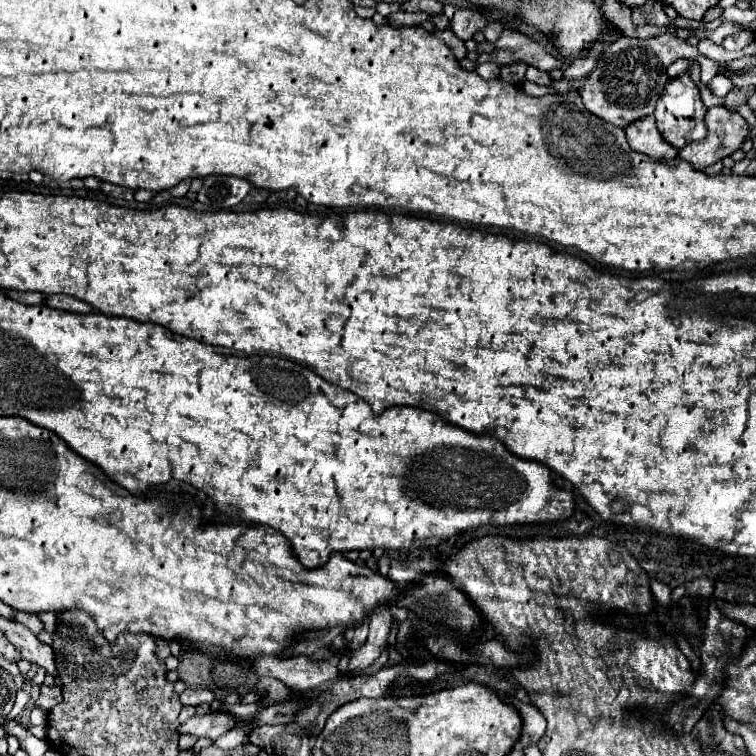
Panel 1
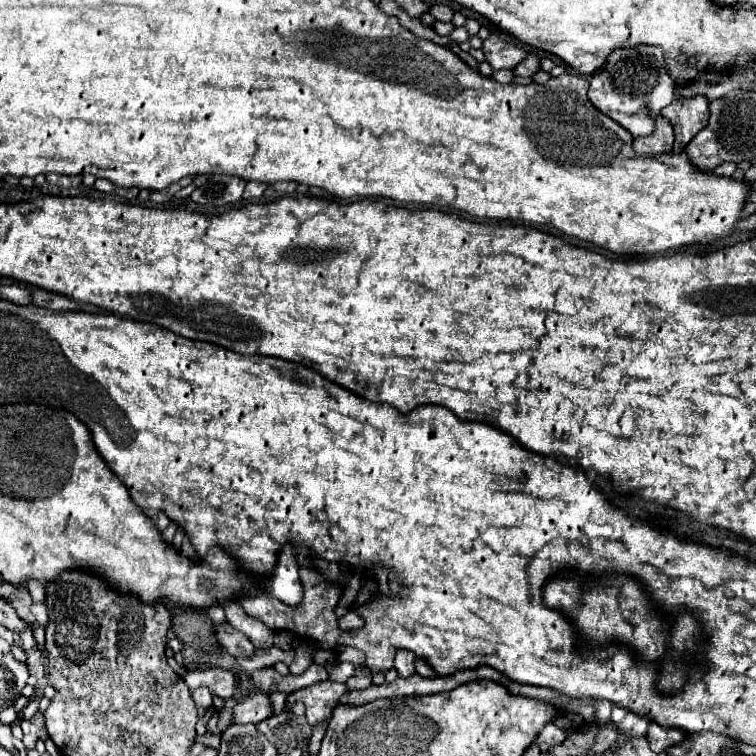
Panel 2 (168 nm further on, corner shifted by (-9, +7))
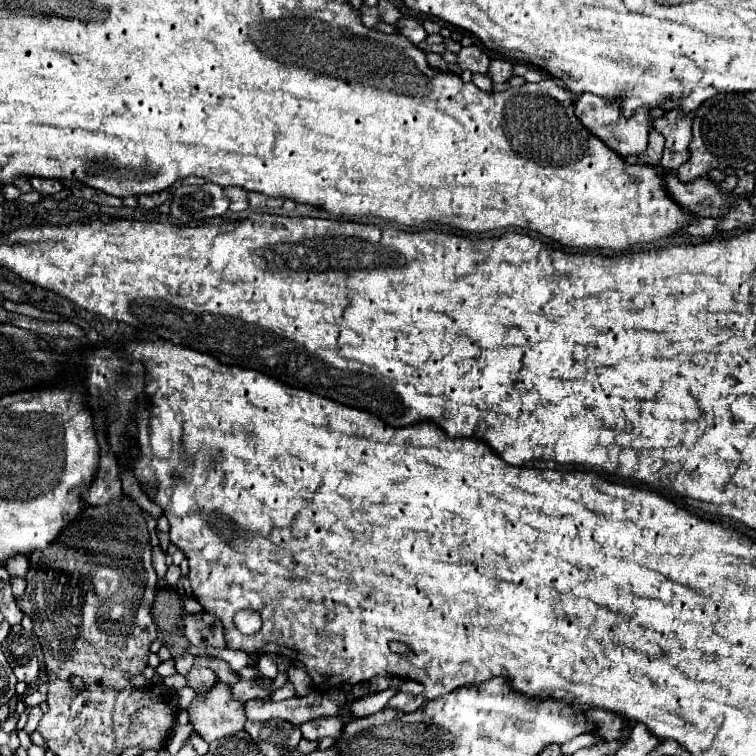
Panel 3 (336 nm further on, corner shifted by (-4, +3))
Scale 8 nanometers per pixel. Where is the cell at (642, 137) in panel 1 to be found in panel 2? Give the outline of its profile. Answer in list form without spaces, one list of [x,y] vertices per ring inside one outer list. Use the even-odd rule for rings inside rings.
[[[658,117],[654,133],[650,137],[634,139],[634,151],[640,155],[670,153],[672,145],[674,145],[674,131],[672,131],[672,125],[664,117]]]

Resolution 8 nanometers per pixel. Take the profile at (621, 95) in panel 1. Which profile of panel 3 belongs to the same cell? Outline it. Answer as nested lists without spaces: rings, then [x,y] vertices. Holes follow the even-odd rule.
[[[583,93],[575,101],[575,113],[577,113],[577,119],[585,125],[585,129],[589,129],[589,133],[595,133],[595,137],[601,137],[601,141],[605,141],[605,145],[609,145],[609,149],[613,149],[615,153],[621,153],[621,157],[641,155],[647,149],[649,109],[639,109],[627,119],[621,115],[617,103],[605,103],[603,99],[591,93]]]

